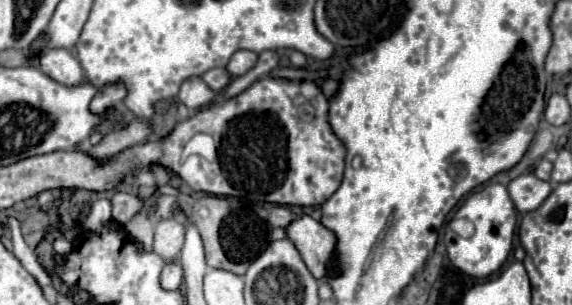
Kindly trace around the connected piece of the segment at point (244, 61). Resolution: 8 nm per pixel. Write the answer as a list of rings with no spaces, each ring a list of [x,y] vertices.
[[[237,51],[237,53],[233,53],[233,57],[231,57],[229,65],[227,65],[227,71],[233,77],[241,77],[249,69],[253,69],[255,63],[257,63],[257,53],[253,53],[253,51]]]

